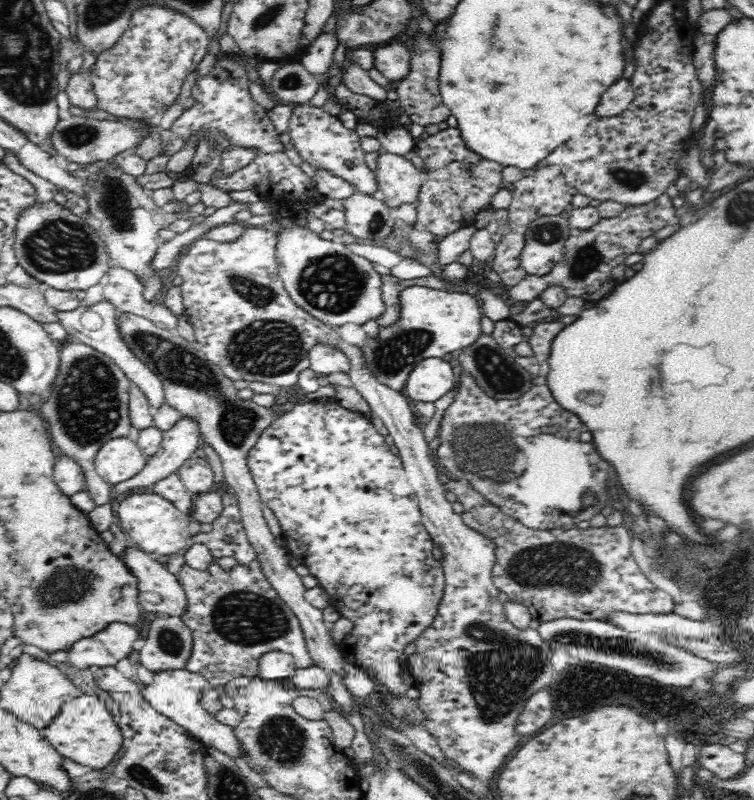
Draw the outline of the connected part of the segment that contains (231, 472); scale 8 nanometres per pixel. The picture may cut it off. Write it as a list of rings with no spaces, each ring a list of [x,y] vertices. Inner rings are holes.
[[[122,312],[119,316],[120,333],[124,337],[124,341],[130,345],[130,349],[134,351],[136,357],[140,358],[146,366],[154,374],[158,375],[163,382],[163,388],[165,391],[165,402],[168,405],[180,410],[182,416],[194,417],[198,421],[198,428],[200,430],[202,442],[209,442],[214,450],[219,454],[223,462],[224,478],[226,485],[229,486],[232,494],[237,498],[239,509],[241,512],[241,521],[245,533],[251,546],[253,547],[255,557],[257,558],[258,564],[261,567],[262,574],[266,577],[266,580],[277,590],[282,600],[288,603],[288,606],[294,611],[294,614],[299,618],[306,642],[307,649],[309,650],[310,656],[314,664],[331,671],[336,671],[344,676],[343,666],[346,664],[346,660],[343,658],[340,650],[335,650],[330,643],[330,635],[326,629],[326,623],[322,617],[322,611],[314,608],[311,604],[305,601],[304,593],[307,589],[302,583],[302,578],[294,567],[290,565],[291,554],[288,552],[286,547],[282,547],[280,544],[276,544],[276,538],[270,530],[270,526],[266,521],[266,518],[262,515],[262,508],[264,504],[260,499],[260,493],[256,488],[256,483],[253,480],[252,473],[250,472],[247,460],[244,458],[244,453],[248,452],[258,440],[260,433],[268,428],[273,422],[270,412],[273,408],[264,408],[258,406],[250,401],[241,401],[238,399],[238,391],[232,385],[232,381],[228,378],[219,366],[216,366],[213,362],[207,360],[200,352],[198,344],[190,344],[184,338],[180,337],[175,331],[160,329],[154,326],[153,322],[146,318],[128,314]]]

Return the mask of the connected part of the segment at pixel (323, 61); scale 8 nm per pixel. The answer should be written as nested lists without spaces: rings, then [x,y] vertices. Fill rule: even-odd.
[[[336,28],[328,32],[323,31],[309,44],[307,53],[300,62],[310,73],[314,73],[316,76],[322,74],[322,72],[328,71],[336,46],[338,46]]]

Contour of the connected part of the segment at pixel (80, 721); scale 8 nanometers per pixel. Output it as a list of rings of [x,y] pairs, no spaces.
[[[82,694],[65,700],[58,716],[48,726],[41,728],[40,733],[63,758],[70,758],[92,769],[110,764],[123,746],[122,729],[106,707],[106,702],[99,700],[96,694]]]

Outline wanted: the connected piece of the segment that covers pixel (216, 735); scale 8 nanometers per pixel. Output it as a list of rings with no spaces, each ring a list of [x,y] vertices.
[[[184,669],[152,671],[152,682],[142,684],[140,693],[149,705],[160,714],[167,716],[176,724],[182,725],[205,747],[214,748],[228,754],[231,758],[240,758],[240,745],[234,737],[231,726],[221,723],[211,713],[200,706],[200,692],[206,686],[206,679]]]

